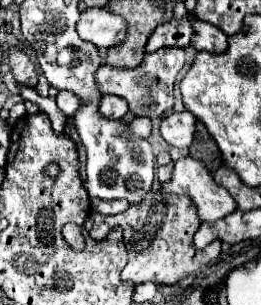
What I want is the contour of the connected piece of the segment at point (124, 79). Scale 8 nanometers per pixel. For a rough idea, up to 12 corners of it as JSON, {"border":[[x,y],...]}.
{"border":[[183,48],[145,54],[137,68],[99,66],[101,96],[127,100],[135,116],[173,108]]}

